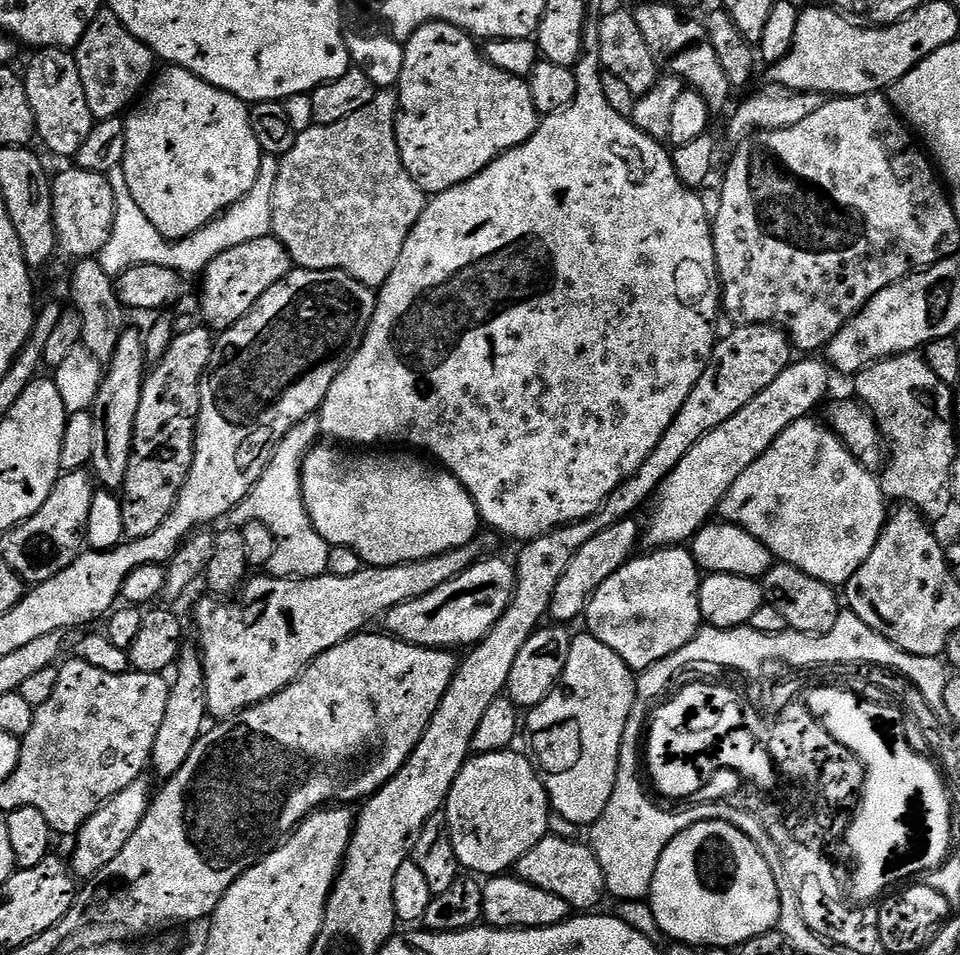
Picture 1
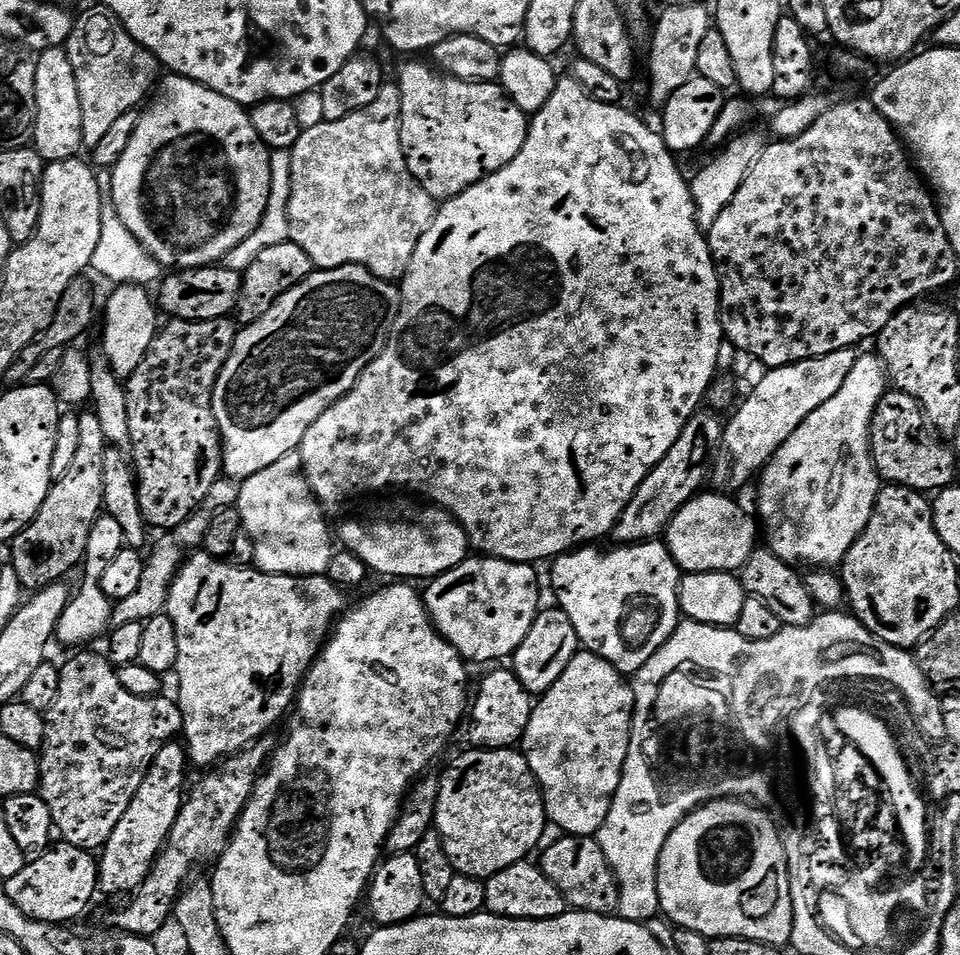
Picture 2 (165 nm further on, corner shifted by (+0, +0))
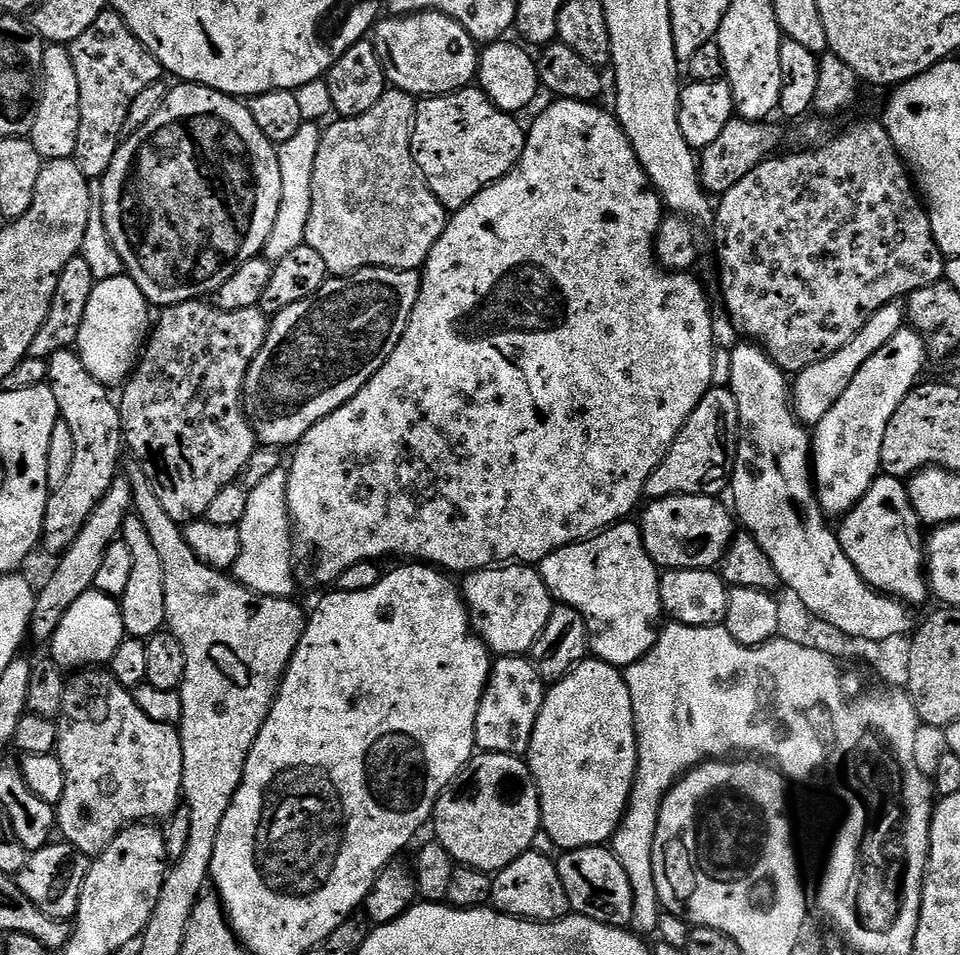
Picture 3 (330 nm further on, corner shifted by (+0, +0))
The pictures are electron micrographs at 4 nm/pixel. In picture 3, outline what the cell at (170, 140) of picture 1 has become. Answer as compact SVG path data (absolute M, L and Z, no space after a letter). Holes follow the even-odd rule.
M180 82L175 86L177 88L173 87L169 91L154 118L150 118L146 126L131 133L121 143L118 154L114 154L114 162L110 162L110 170L98 184L100 211L104 231L108 233L108 244L116 251L123 271L137 284L148 304L152 306L171 306L187 300L211 297L216 289L222 286L222 282L230 278L230 274L234 274L243 264L263 253L266 238L270 238L270 230L274 230L274 218L278 218L278 206L282 202L282 170L278 170L277 145L271 144L266 134L258 130L247 103L201 84Z

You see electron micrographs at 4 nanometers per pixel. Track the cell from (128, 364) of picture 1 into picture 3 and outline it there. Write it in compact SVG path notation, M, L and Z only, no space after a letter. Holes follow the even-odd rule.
M130 514L126 517L122 529L122 539L126 542L126 546L130 546L130 554L134 554L134 567L130 573L130 583L126 585L126 590L118 598L124 630L129 637L147 638L161 631L166 624L166 585L162 575L162 561L158 558L158 550L154 546L154 541L150 539L150 534L146 532L146 526L142 524L140 516Z

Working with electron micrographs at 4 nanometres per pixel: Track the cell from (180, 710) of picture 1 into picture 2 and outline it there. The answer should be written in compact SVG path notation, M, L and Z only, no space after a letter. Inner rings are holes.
M183 743L164 744L162 750L158 750L150 770L142 778L142 786L138 786L138 794L134 794L126 814L118 818L118 826L114 826L110 838L99 853L98 888L103 895L104 892L108 896L120 896L123 892L132 894L144 885L156 859L168 843L168 835L172 833L174 822L184 805L186 785L189 783L188 768L190 761Z

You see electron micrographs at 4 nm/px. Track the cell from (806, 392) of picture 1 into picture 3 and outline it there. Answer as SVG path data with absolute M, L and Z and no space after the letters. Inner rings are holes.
M899 300L890 302L882 306L882 310L878 310L878 314L874 314L874 318L870 318L870 322L866 322L866 326L862 326L862 330L858 330L858 334L854 334L850 342L846 342L846 346L842 346L842 350L830 354L830 358L822 358L822 362L814 362L814 366L806 366L806 370L795 373L790 384L792 409L800 423L814 426L822 422L822 418L830 414L830 406L834 406L834 402L838 402L838 398L846 394L846 386L854 382L854 374L858 374L858 370L862 370L862 366L866 366L866 362L870 362L870 358L874 358L874 354L878 354L878 350L882 350L882 346L886 346L886 342L890 342L890 338L894 338L894 334L898 334L898 330L905 326L905 305Z

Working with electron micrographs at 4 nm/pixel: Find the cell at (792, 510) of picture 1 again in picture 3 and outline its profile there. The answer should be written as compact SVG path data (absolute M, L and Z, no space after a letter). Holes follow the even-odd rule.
M905 326L854 374L854 382L846 386L846 394L830 406L830 414L822 418L822 422L814 425L812 438L812 463L814 465L814 483L816 485L816 501L821 510L829 518L842 518L870 490L870 486L881 475L880 459L882 458L882 438L886 438L886 426L890 426L890 418L894 418L894 410L902 406L902 402L912 393L921 379L920 371L924 362L929 361L928 345L925 337L911 326Z

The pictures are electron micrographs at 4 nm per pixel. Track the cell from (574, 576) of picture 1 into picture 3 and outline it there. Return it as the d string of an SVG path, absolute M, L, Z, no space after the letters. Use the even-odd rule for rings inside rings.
M713 386L698 402L694 414L682 426L678 438L670 446L666 458L650 474L644 487L644 496L649 501L667 496L715 496L732 483L732 471L736 461L736 447L740 441L738 402L734 402L732 389Z

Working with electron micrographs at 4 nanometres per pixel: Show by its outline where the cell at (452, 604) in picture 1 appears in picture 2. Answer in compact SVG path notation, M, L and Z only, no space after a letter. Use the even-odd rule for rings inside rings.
M483 554L473 555L464 560L454 570L436 577L423 589L424 604L428 607L428 617L440 636L460 652L460 657L466 662L495 665L507 661L522 646L522 638L530 634L536 616L542 610L540 604L540 576L537 569L530 564L519 564L509 560L499 560Z

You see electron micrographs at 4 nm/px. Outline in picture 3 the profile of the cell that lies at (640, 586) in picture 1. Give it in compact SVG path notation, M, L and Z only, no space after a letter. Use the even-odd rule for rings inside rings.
M639 523L614 524L577 544L562 546L540 561L538 571L553 601L582 614L595 659L623 670L642 659L658 642L660 619L666 616L660 597L662 572L646 550Z

